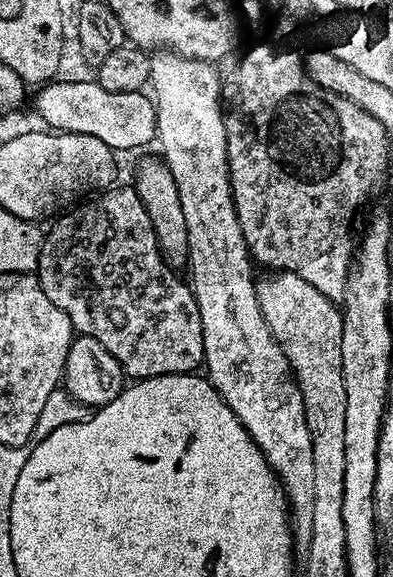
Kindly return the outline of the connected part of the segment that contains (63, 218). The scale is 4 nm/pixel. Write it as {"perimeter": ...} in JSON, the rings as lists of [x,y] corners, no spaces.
{"perimeter":[[[115,184],[101,191],[97,196],[91,197],[89,200],[83,201],[81,204],[59,213],[53,219],[52,225],[54,227],[48,232],[45,231],[42,239],[36,275],[40,288],[44,290],[45,295],[52,300],[53,304],[56,304],[57,308],[60,308],[68,316],[73,329],[79,335],[95,337],[103,345],[103,348],[115,357],[116,361],[122,366],[125,377],[130,380],[155,378],[156,376],[164,376],[165,374],[188,374],[197,371],[203,365],[204,332],[200,328],[200,312],[196,308],[194,294],[183,279],[181,282],[177,278],[179,275],[171,269],[170,265],[163,258],[162,252],[159,250],[158,238],[154,234],[152,222],[149,220],[149,214],[145,210],[145,206],[141,202],[140,196],[137,194],[133,185],[121,186],[121,184]]]}

